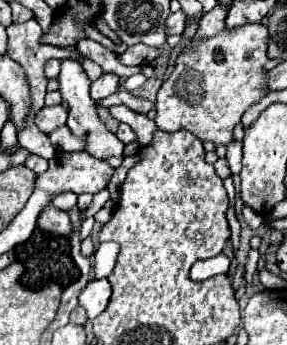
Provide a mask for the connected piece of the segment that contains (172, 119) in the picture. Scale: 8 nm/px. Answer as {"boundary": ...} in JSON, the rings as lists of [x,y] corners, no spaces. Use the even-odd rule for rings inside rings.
{"boundary":[[[244,24],[238,28],[224,28],[222,32],[198,40],[196,36],[186,40],[172,74],[158,90],[156,98],[156,126],[166,132],[176,132],[180,128],[192,132],[202,142],[214,142],[216,146],[228,146],[234,140],[234,126],[240,122],[242,114],[256,104],[268,92],[268,70],[264,64],[268,62],[268,28],[264,24]]]}

